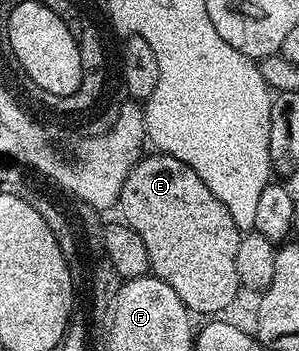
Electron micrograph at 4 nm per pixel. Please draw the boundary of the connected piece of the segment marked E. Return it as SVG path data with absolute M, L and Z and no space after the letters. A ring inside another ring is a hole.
M167 153L151 154L137 162L124 183L120 198L122 220L144 239L150 273L168 283L191 314L225 314L240 290L236 275L240 230L232 223L228 207L212 195L192 167Z

